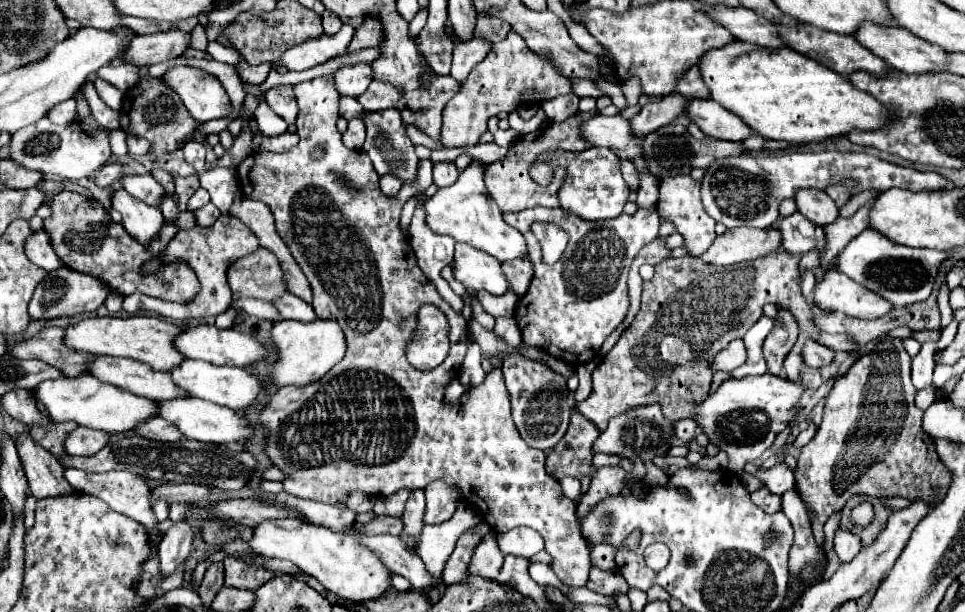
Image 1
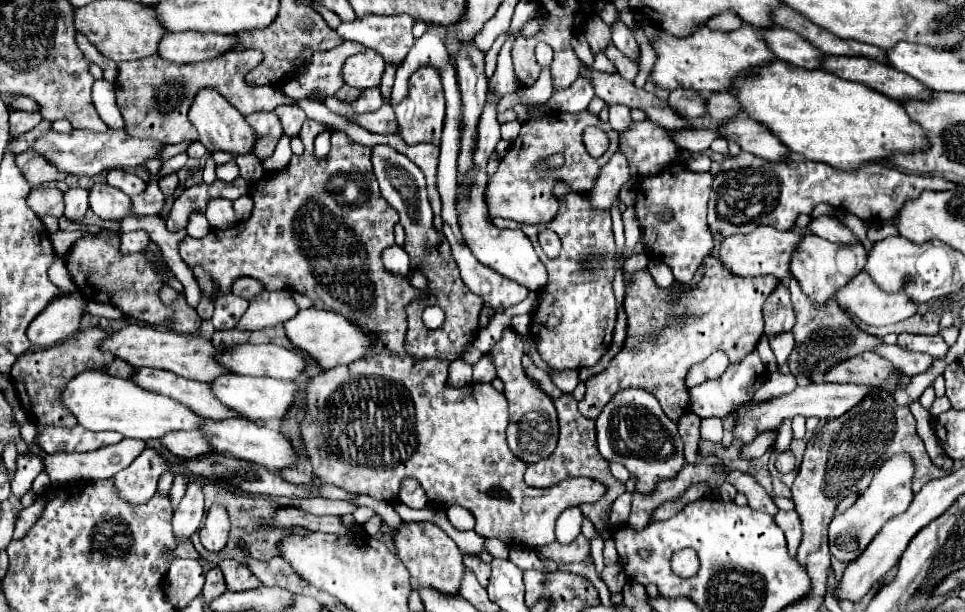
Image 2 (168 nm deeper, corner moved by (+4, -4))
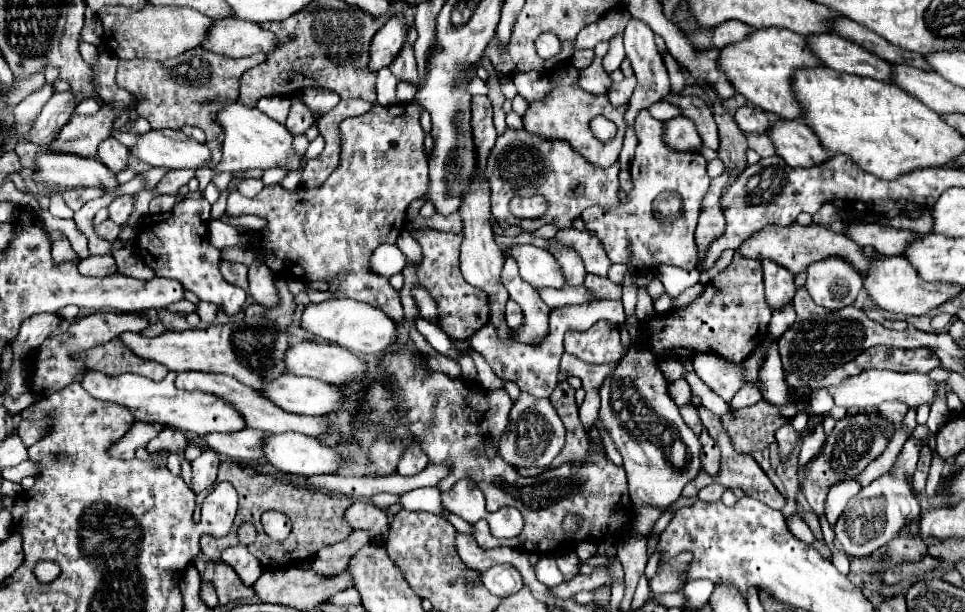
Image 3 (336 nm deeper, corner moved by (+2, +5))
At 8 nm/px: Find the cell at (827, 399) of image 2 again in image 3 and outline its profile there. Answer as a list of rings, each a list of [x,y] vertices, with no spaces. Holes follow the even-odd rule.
[[[865,370],[857,376],[849,376],[845,378],[841,384],[837,386],[827,386],[825,388],[831,398],[835,400],[837,406],[843,408],[867,408],[867,406],[879,406],[885,400],[901,400],[907,406],[921,406],[927,402],[933,402],[935,390],[937,390],[937,382],[929,380],[927,374],[901,374],[901,372],[893,372],[893,370]]]

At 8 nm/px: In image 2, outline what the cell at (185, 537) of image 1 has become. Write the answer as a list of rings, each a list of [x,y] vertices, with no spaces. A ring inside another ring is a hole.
[[[191,481],[187,485],[185,497],[175,509],[173,517],[173,531],[177,539],[189,539],[201,525],[205,515],[203,507],[203,483],[201,481]]]

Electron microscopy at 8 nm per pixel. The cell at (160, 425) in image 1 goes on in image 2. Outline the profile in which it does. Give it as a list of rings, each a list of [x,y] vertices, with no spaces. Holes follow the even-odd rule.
[[[175,431],[175,435],[167,435],[161,441],[169,453],[183,459],[197,459],[215,451],[199,431]]]

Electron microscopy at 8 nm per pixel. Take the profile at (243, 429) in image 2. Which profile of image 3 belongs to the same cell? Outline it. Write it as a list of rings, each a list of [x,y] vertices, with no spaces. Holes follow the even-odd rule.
[[[297,432],[269,434],[263,456],[277,470],[299,476],[331,474],[341,466],[341,456],[333,448]]]

